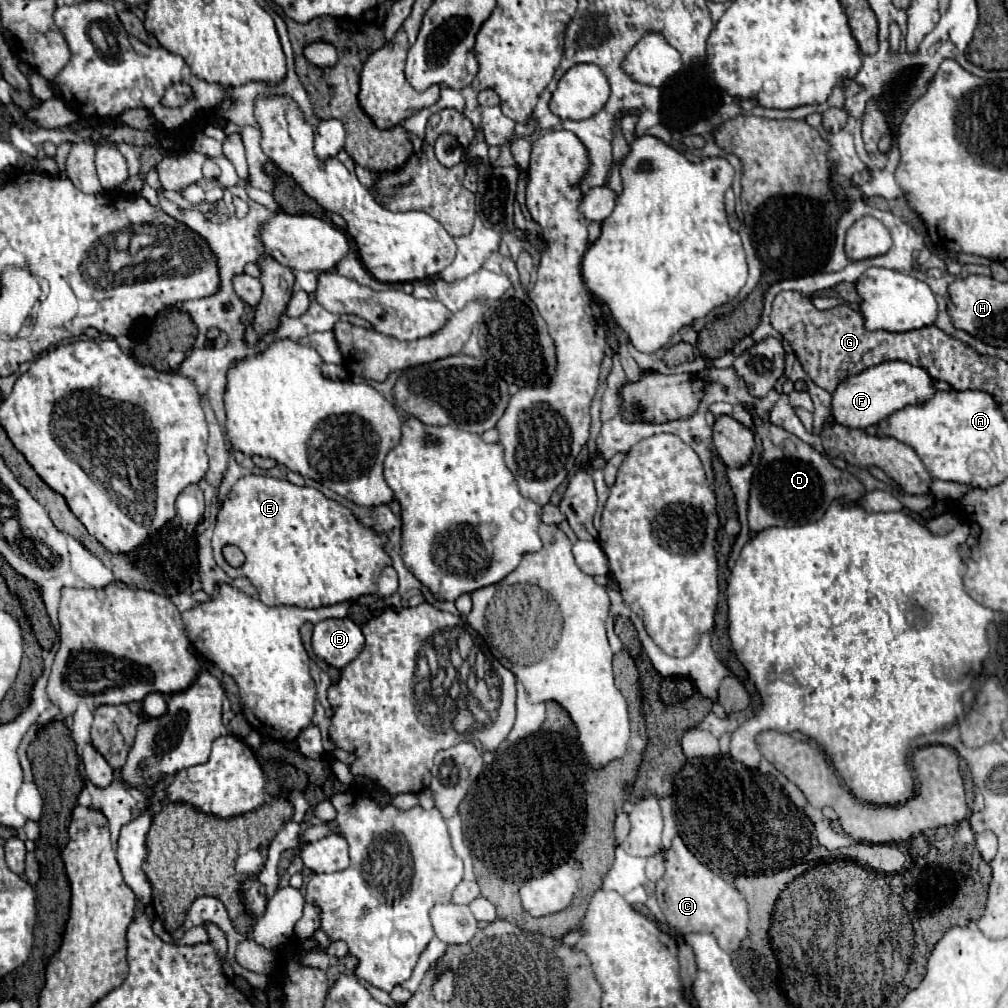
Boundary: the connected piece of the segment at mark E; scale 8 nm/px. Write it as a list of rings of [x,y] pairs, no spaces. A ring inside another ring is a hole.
[[[255,474],[239,478],[225,496],[221,510],[217,514],[211,544],[219,568],[223,568],[223,572],[231,580],[247,578],[255,586],[259,600],[267,606],[321,608],[339,602],[351,602],[365,594],[373,594],[377,590],[377,578],[381,570],[391,566],[391,558],[383,550],[387,544],[387,536],[363,526],[349,508],[327,498],[317,488],[297,486],[289,480]],[[225,544],[241,548],[247,558],[247,566],[231,568],[221,554],[221,548]]]

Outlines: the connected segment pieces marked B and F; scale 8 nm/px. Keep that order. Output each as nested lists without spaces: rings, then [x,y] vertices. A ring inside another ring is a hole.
[[[327,618],[315,624],[311,646],[317,658],[341,670],[357,658],[365,646],[365,638],[351,618]]]
[[[903,360],[881,362],[863,370],[861,374],[849,376],[845,382],[837,386],[833,392],[833,416],[839,424],[847,428],[867,428],[875,426],[893,412],[909,406],[909,404],[925,404],[937,392],[933,378],[921,366],[913,366]]]

